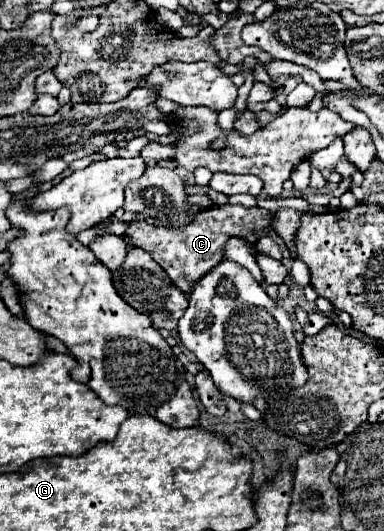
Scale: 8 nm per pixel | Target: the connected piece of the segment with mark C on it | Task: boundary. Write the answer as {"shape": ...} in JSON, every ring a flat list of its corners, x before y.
{"shape":[[226,203,226,205,214,205,206,211,200,211,194,217,194,221,184,229,166,229,166,227,150,225,146,221,134,221,126,231,126,235,132,237,136,247,148,251,160,263,160,267,172,277,172,281,176,281,180,291,188,291,190,285,202,277,202,273,208,273,224,259,222,249,228,237,238,235,246,239,250,245,254,245,254,241,262,237,262,233,254,233,250,229,252,225,258,231,264,227,272,227,272,213,260,207,244,209,242,205]]}

